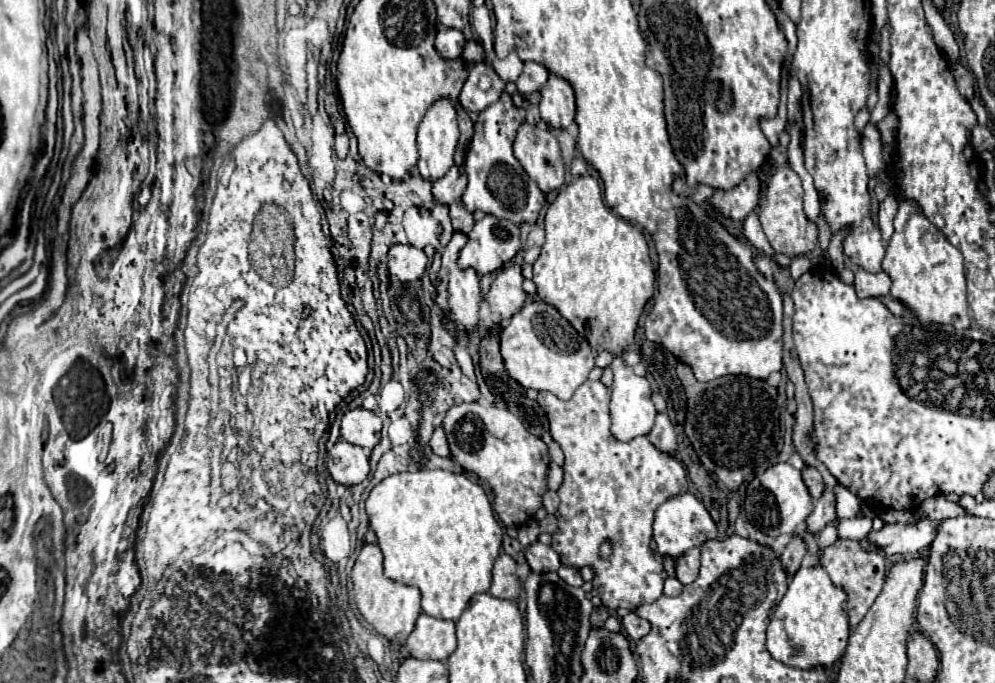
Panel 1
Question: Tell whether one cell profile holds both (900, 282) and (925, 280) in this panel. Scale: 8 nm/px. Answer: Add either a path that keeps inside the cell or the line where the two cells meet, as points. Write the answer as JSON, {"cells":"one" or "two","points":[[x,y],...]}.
{"cells":"one","points":[[913,284]]}

